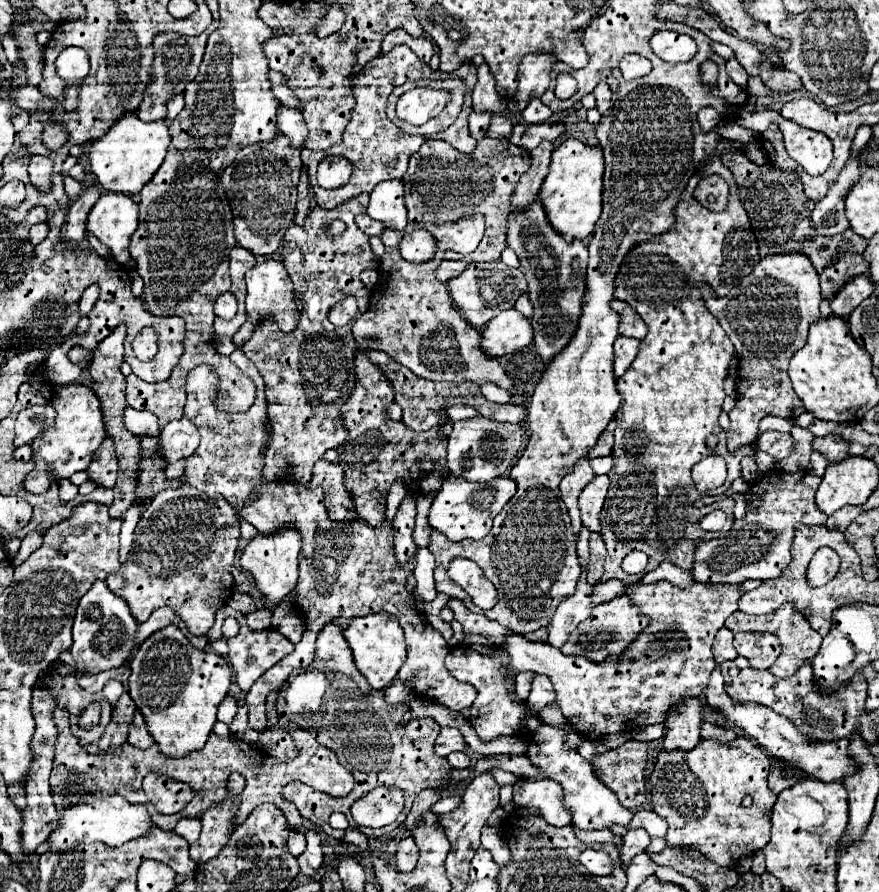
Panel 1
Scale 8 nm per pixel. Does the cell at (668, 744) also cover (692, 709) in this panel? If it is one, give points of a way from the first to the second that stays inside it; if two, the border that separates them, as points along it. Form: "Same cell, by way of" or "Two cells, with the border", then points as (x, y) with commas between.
Same cell, by way of (677, 727)

